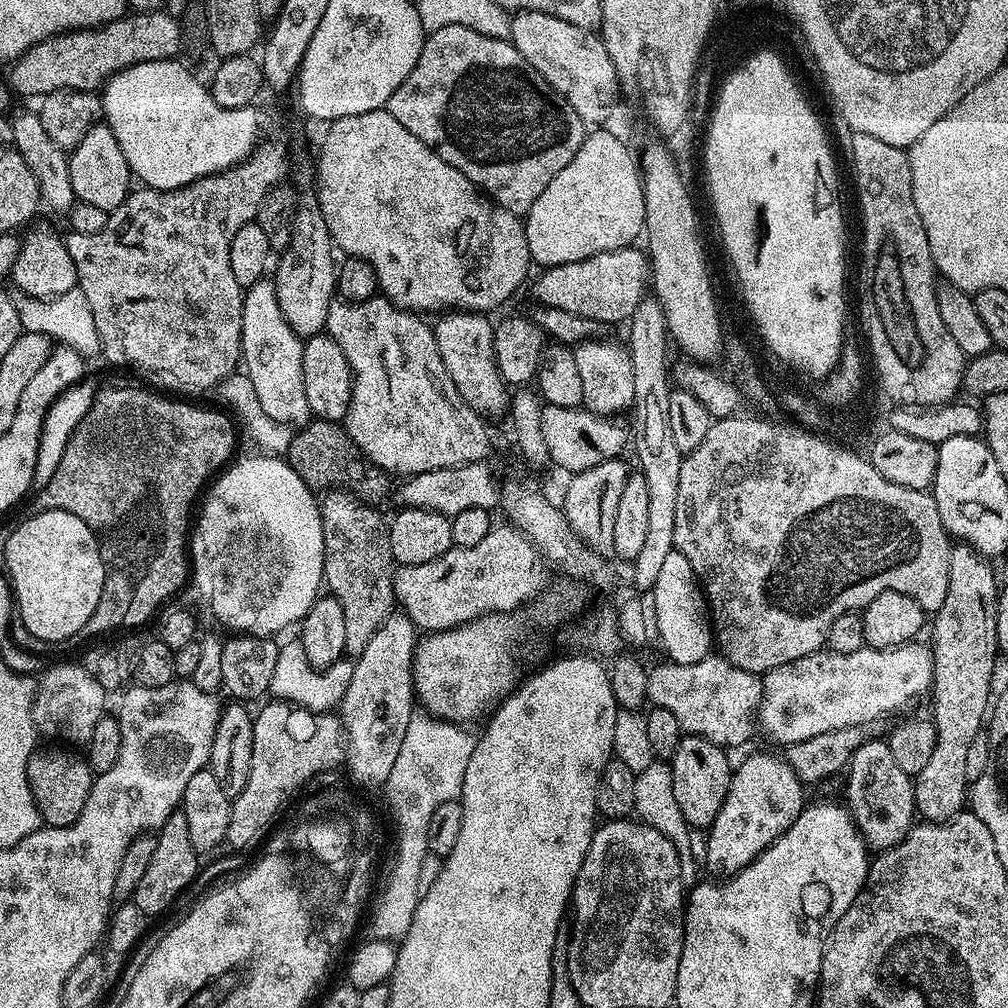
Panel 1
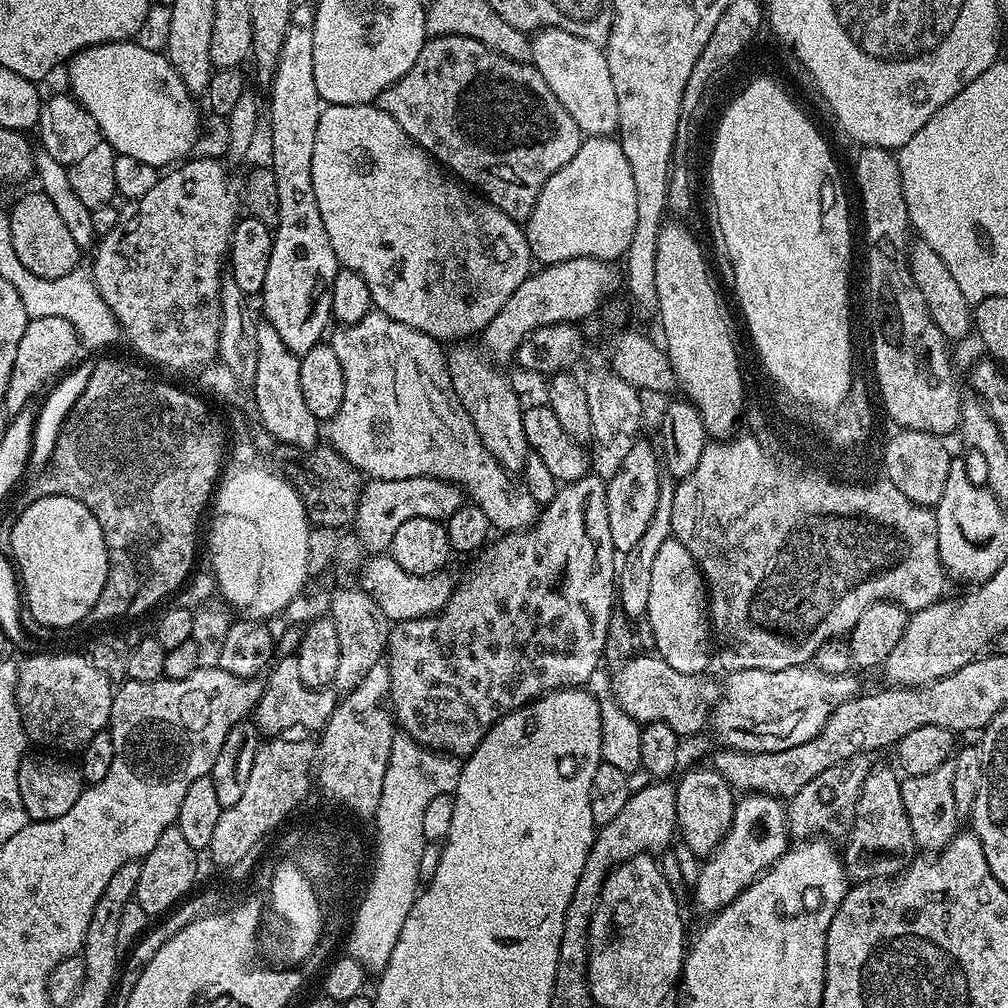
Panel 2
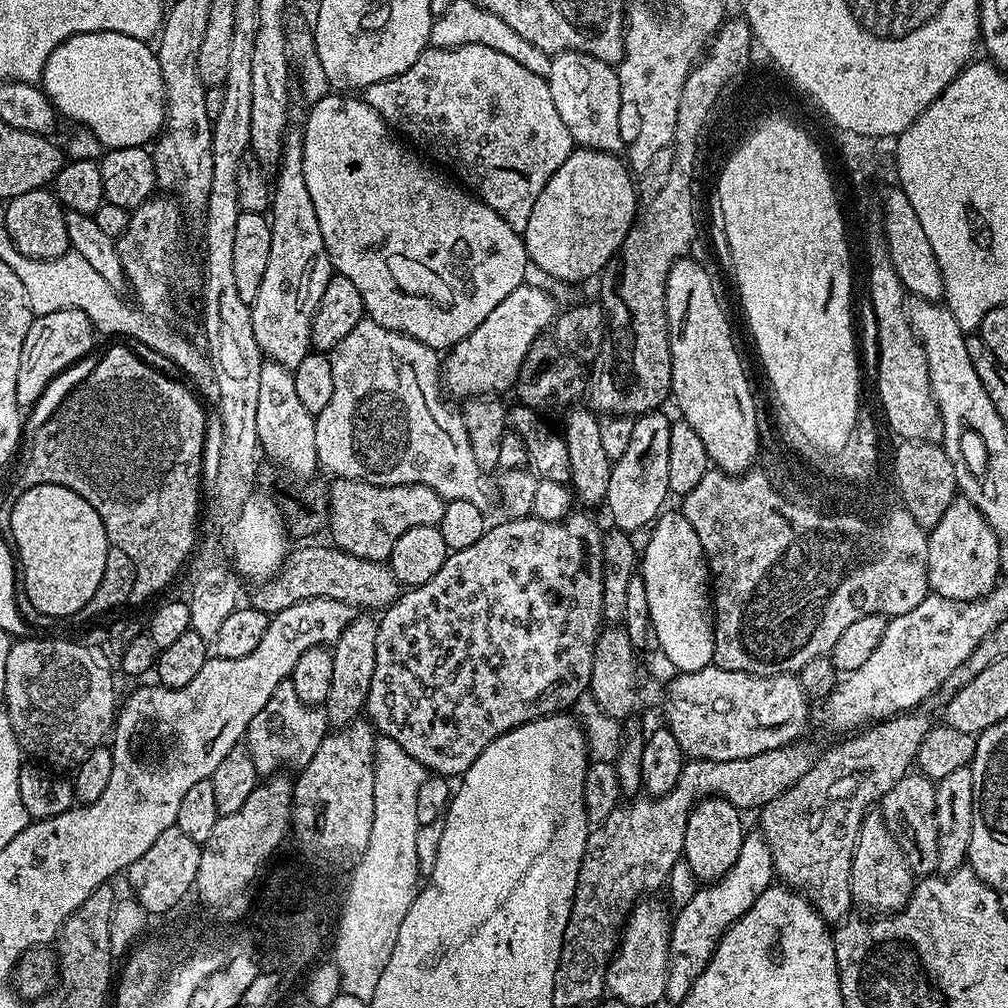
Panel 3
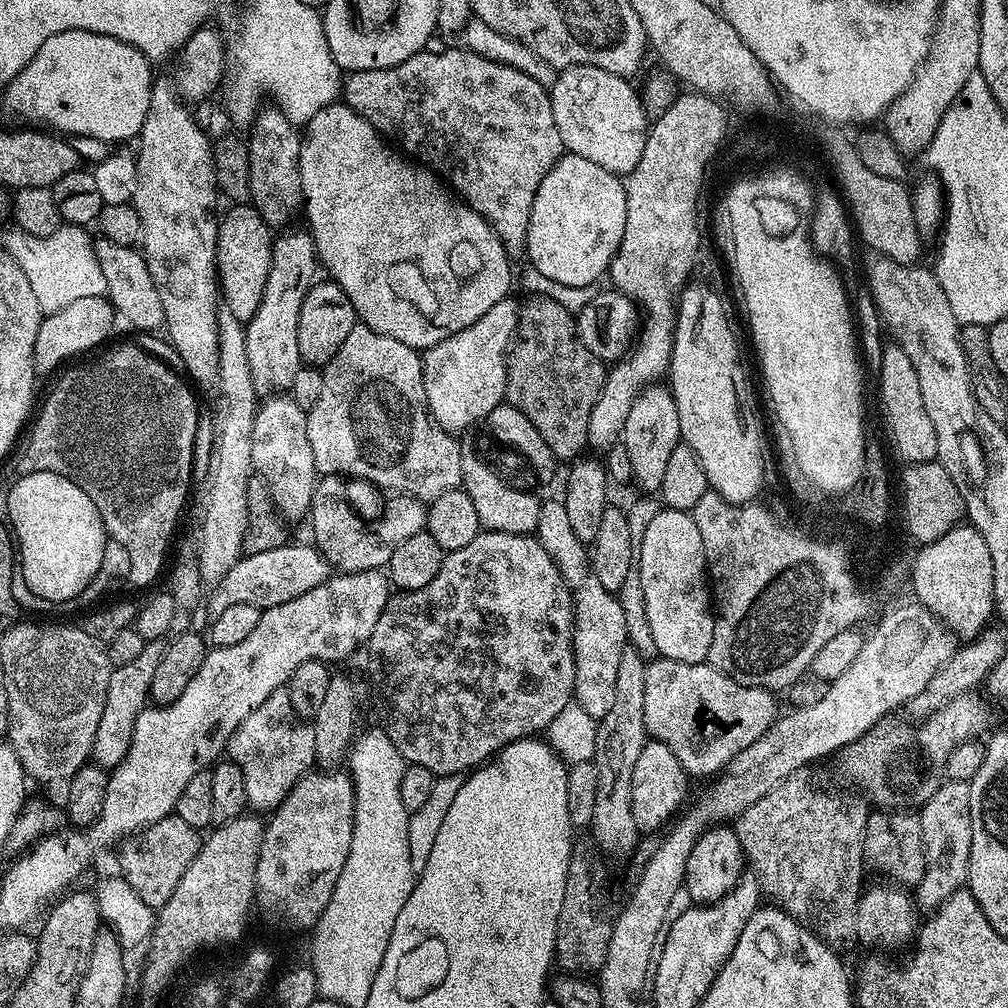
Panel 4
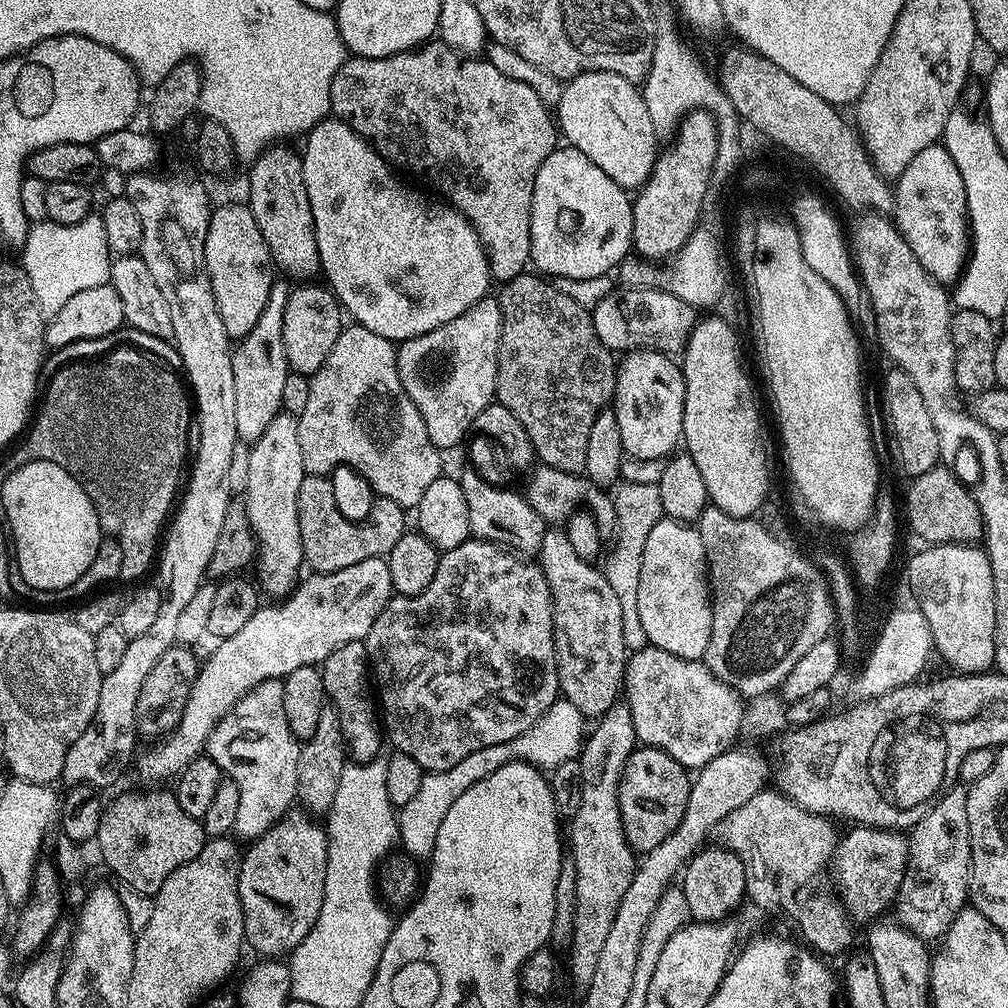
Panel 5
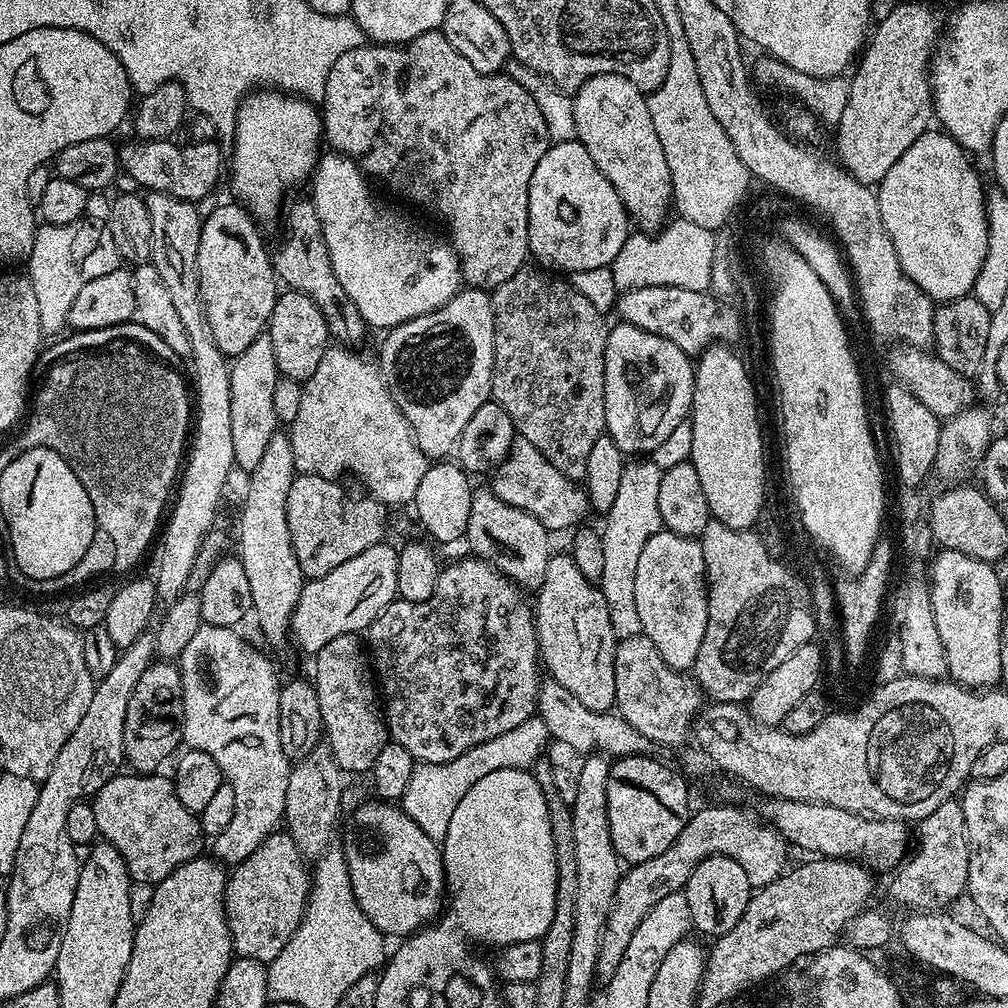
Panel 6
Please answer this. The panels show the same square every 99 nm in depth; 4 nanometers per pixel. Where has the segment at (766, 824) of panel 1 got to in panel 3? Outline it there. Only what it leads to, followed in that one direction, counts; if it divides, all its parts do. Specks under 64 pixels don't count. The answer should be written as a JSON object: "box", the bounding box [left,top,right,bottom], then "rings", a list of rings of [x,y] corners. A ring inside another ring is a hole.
{"box":[665,835,776,1002],"rings":[[[745,835],[742,842],[742,850],[738,854],[738,859],[734,861],[734,866],[722,874],[722,878],[705,883],[697,887],[694,898],[686,902],[671,917],[670,931],[668,934],[668,977],[666,978],[665,997],[670,1001],[679,1002],[690,994],[690,986],[706,970],[710,958],[714,954],[716,944],[724,937],[726,930],[762,894],[767,888],[773,887],[776,867],[770,854],[770,846],[764,840],[763,835]]]}

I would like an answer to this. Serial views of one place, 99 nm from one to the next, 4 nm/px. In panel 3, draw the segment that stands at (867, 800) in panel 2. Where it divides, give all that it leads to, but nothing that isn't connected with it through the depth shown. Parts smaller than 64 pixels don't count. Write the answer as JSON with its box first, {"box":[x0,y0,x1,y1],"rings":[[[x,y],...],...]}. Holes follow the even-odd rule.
{"box":[851,810,916,914],"rings":[[[870,810],[864,816],[860,837],[864,838],[864,844],[858,844],[855,848],[854,862],[851,863],[853,903],[857,907],[872,910],[871,913],[874,914],[891,914],[899,911],[908,904],[916,880],[881,811]]]}

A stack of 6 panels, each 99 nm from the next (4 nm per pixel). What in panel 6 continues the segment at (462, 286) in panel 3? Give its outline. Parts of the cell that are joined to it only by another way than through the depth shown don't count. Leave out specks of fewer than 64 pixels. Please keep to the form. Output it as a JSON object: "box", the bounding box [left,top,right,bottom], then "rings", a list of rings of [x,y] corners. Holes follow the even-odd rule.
{"box":[310,151,461,330],"rings":[[[325,151],[316,163],[316,171],[310,177],[311,184],[310,199],[312,205],[316,207],[318,222],[322,222],[322,234],[326,238],[326,250],[330,250],[330,266],[334,266],[334,275],[338,278],[338,282],[342,282],[346,294],[350,294],[350,302],[354,302],[354,306],[358,306],[358,314],[362,314],[364,323],[368,325],[369,329],[381,328],[381,330],[387,330],[397,328],[402,322],[410,322],[422,314],[430,314],[434,310],[438,310],[443,304],[448,304],[450,298],[454,298],[457,292],[461,291],[460,258],[456,254],[456,249],[452,247],[447,239],[435,240],[426,229],[419,228],[414,221],[407,220],[402,213],[395,212],[394,209],[387,208],[384,204],[379,204],[376,201],[375,194],[372,193],[371,186],[373,187],[373,185],[370,183],[369,177],[360,169],[359,164],[354,163],[350,157],[344,156],[340,152]]]}

